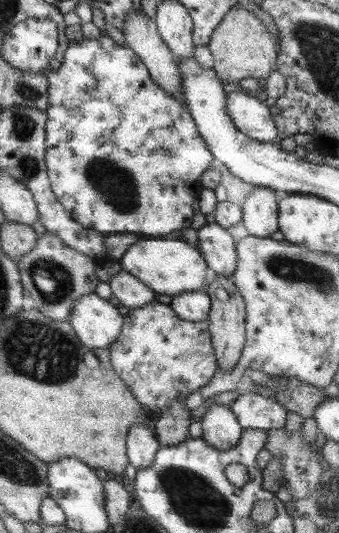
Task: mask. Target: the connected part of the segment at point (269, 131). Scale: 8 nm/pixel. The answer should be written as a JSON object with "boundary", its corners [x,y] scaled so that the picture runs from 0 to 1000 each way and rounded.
{"boundary":[[[673,173],[673,210],[690,235],[708,248],[743,263],[791,266],[820,255],[811,227],[794,212],[794,203],[773,191],[776,182],[743,182],[723,173]]]}

